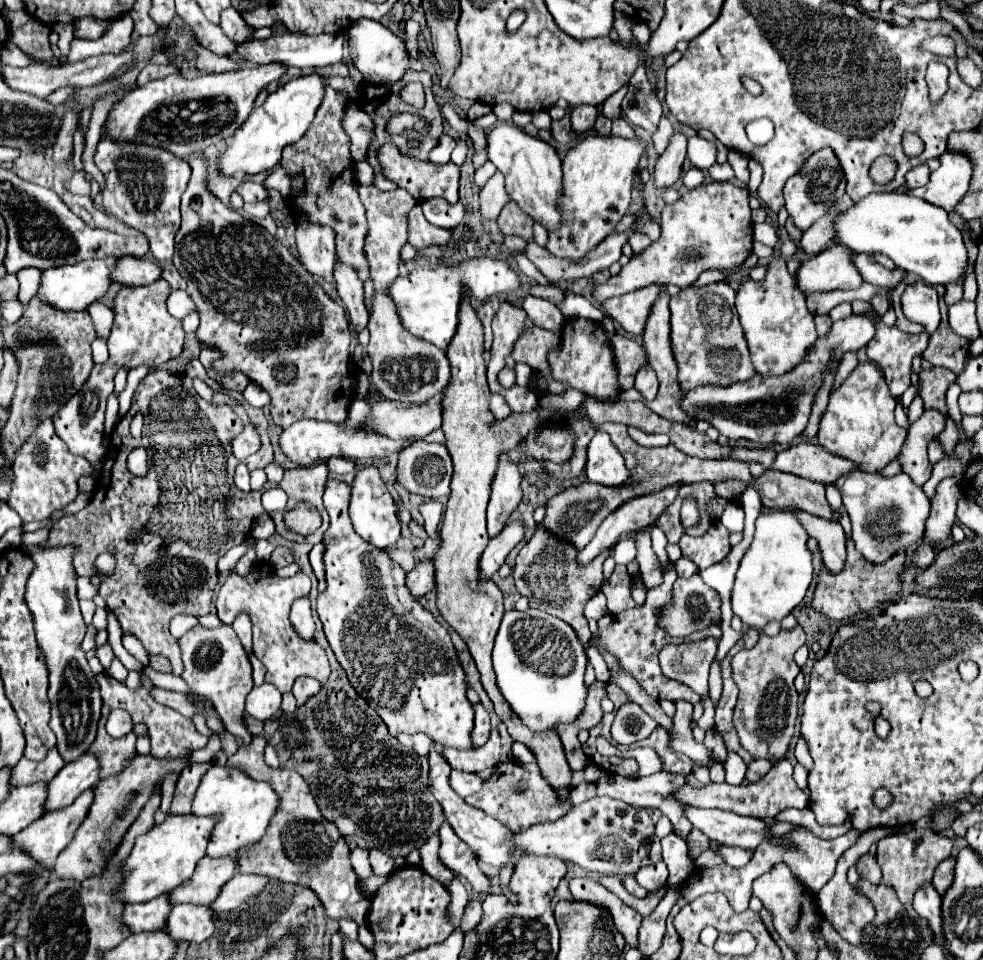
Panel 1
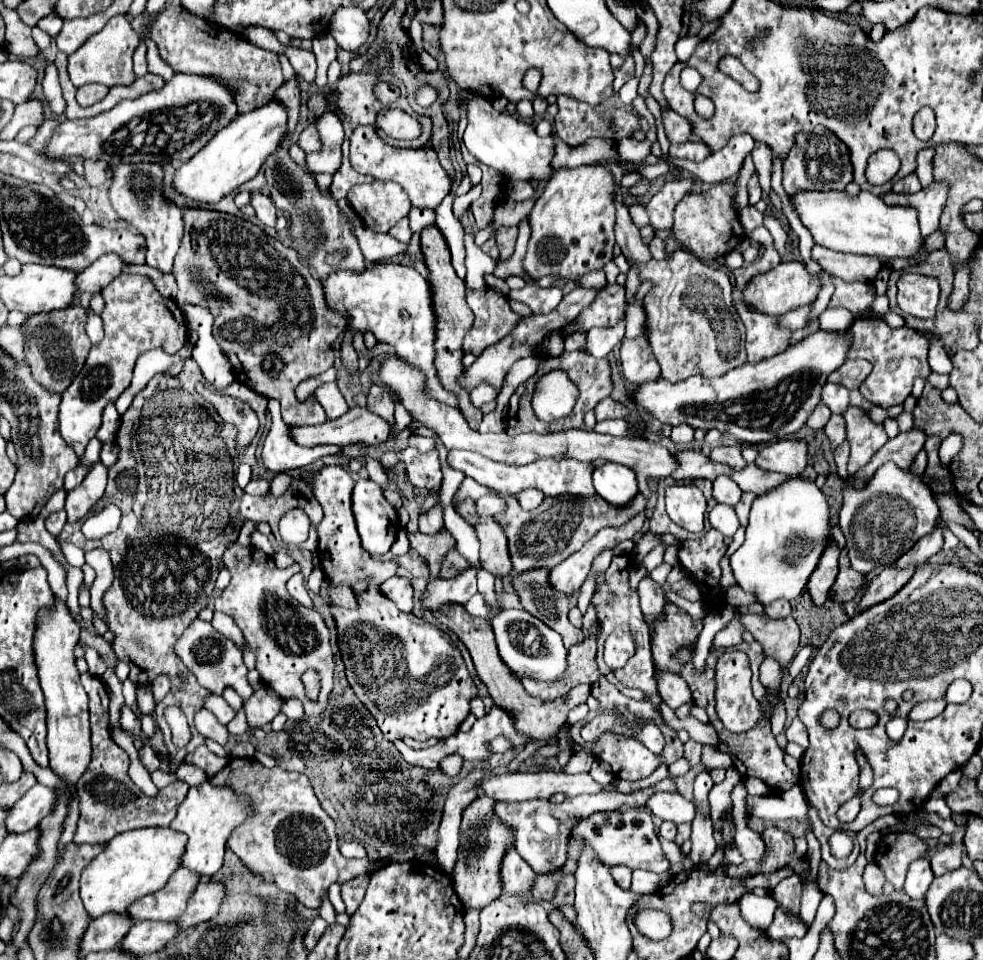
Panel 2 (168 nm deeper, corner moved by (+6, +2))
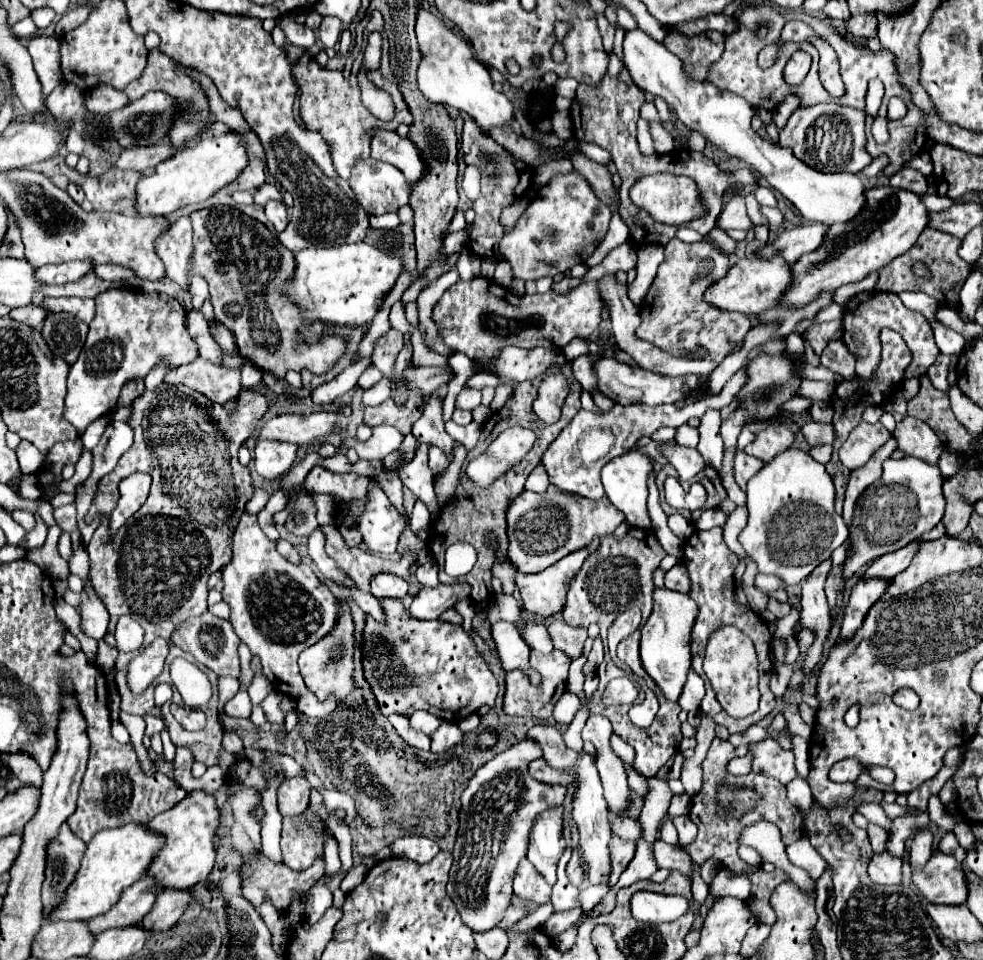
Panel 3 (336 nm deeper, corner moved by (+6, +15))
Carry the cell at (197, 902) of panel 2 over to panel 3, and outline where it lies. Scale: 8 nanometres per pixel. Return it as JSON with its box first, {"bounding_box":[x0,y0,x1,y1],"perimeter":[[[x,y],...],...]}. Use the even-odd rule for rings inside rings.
{"bounding_box":[139,891,191,933],"perimeter":[[[161,891],[153,909],[143,917],[139,927],[149,929],[151,933],[169,931],[185,913],[187,903],[191,901],[191,891]]]}

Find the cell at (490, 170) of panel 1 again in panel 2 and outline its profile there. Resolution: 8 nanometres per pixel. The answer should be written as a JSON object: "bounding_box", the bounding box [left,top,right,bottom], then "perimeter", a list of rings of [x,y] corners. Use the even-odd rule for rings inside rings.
{"bounding_box":[453,184,481,220],"perimeter":[[[475,184],[465,196],[461,196],[461,198],[455,198],[455,202],[453,202],[453,212],[455,212],[455,216],[461,220],[461,216],[463,216],[463,212],[471,206],[471,202],[477,198],[481,194],[481,184]]]}

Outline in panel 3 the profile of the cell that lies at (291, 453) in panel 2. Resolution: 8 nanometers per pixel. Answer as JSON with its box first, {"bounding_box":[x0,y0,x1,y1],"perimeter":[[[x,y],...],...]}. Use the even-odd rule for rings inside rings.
{"bounding_box":[255,441,297,481],"perimeter":[[[259,441],[255,447],[255,469],[267,481],[281,479],[297,457],[297,445],[281,441]]]}

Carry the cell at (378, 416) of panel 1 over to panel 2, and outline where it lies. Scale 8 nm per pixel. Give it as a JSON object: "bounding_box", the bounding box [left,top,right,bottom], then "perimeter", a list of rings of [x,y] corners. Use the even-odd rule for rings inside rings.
{"bounding_box":[291,406,391,446],"perimeter":[[[353,406],[347,414],[337,420],[327,420],[319,426],[301,426],[291,428],[291,436],[301,446],[317,444],[365,444],[381,446],[389,440],[391,428],[389,422],[367,410],[365,406]]]}

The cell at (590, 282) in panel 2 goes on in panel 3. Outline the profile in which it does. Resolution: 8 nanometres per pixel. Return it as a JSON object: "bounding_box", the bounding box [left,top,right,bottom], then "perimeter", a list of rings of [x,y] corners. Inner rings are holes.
{"bounding_box":[553,277,583,293],"perimeter":[[[565,277],[563,281],[559,281],[559,283],[553,283],[553,291],[557,291],[557,293],[569,293],[575,285],[579,285],[583,279],[575,279],[575,277]]]}

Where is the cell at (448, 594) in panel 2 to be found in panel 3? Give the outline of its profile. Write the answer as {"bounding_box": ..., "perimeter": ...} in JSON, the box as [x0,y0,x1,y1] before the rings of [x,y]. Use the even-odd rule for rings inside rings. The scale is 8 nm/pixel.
{"bounding_box":[409,583,469,621],"perimeter":[[[461,583],[461,585],[439,585],[435,589],[423,589],[415,595],[411,607],[409,607],[409,615],[421,621],[433,621],[439,619],[439,615],[445,609],[451,609],[455,601],[469,597],[469,585]]]}

